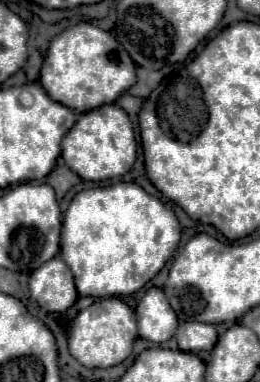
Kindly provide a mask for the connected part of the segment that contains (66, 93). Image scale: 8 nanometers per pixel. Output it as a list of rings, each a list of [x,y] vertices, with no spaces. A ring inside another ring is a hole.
[[[77,23],[51,39],[39,83],[51,99],[83,113],[105,103],[115,103],[135,83],[135,63],[111,33],[91,23]]]

